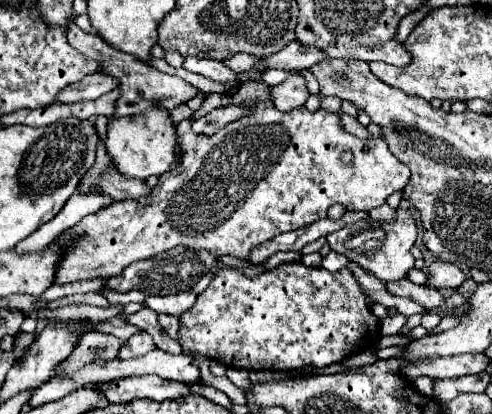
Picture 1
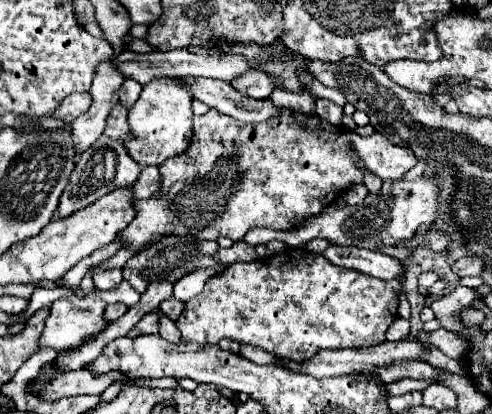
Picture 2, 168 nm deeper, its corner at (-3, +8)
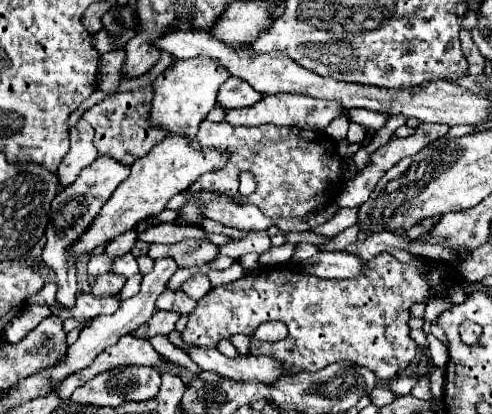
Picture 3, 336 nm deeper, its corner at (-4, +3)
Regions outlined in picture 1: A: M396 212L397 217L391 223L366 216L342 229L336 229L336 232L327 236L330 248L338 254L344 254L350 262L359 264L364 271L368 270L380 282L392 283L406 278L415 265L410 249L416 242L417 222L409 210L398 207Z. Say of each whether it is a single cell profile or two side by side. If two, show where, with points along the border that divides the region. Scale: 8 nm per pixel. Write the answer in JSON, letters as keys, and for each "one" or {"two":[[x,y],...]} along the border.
{"A":"one"}

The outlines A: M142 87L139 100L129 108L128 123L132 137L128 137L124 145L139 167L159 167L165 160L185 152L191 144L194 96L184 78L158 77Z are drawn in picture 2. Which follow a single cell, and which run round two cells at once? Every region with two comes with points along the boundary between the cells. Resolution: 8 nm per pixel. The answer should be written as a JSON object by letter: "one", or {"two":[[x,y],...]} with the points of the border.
{"A":"one"}

